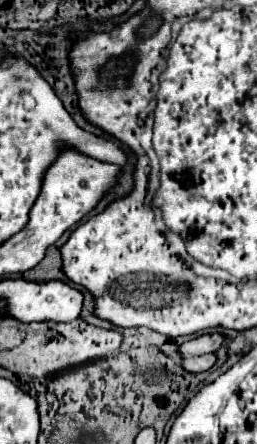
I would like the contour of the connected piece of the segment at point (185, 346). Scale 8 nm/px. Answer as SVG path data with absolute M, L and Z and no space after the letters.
M204 333L192 341L186 341L180 345L182 355L204 355L204 353L214 353L226 343L226 335L220 333Z

